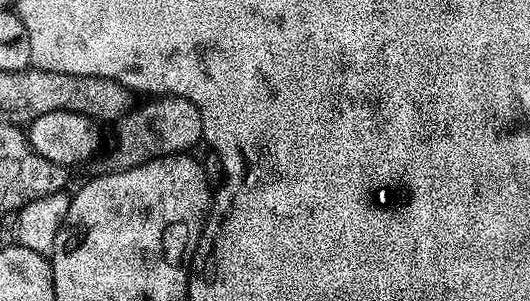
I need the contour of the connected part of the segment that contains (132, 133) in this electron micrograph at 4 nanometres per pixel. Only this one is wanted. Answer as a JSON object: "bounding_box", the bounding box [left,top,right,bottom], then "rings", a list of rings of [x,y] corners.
{"bounding_box":[103,94,204,172],"rings":[[[176,94],[149,97],[140,107],[136,106],[127,110],[120,119],[116,120],[114,129],[116,131],[112,134],[112,143],[109,144],[108,151],[104,154],[103,169],[108,172],[138,168],[138,164],[146,164],[155,158],[195,151],[195,146],[201,145],[204,137],[202,112],[188,98],[179,98]]]}

